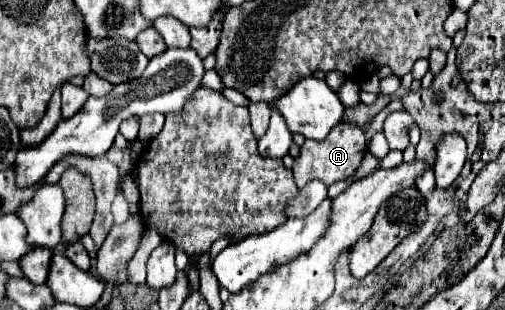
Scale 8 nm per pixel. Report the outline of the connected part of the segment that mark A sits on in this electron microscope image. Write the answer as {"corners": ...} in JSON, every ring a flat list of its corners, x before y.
{"corners":[[341,120,321,142,305,140,299,156,293,160,293,178,297,188,303,188,309,180,321,180,325,186,331,186,333,182,351,178,355,170,361,166,365,148,367,148,367,140,363,130,347,120]]}

